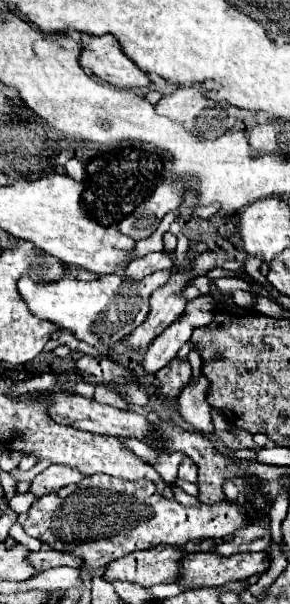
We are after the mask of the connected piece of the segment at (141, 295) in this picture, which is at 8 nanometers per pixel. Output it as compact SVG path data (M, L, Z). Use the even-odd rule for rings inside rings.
M156 271L142 281L130 281L120 275L106 275L94 281L68 279L68 275L60 277L60 281L32 281L28 275L18 279L18 291L26 301L28 309L54 325L72 331L78 339L86 339L82 331L120 331L120 341L140 325L150 309L150 295L154 289L162 287L170 279L170 271Z

